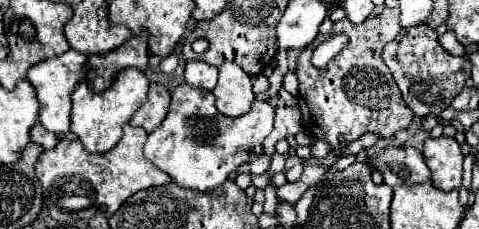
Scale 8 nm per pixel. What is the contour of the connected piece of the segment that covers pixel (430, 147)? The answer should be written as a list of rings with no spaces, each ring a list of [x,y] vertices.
[[[440,136],[424,142],[424,160],[432,170],[432,184],[440,190],[454,190],[462,184],[462,152],[454,138]]]

